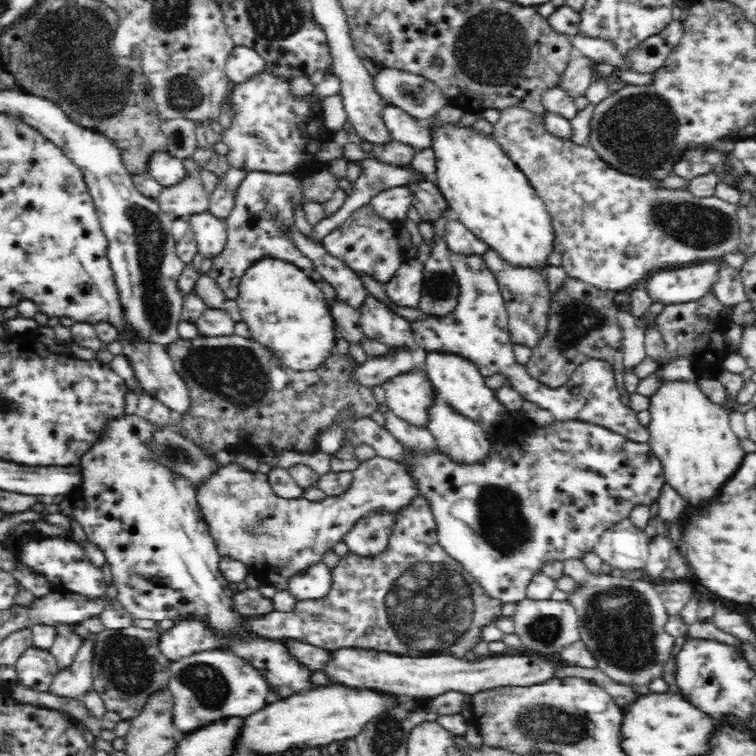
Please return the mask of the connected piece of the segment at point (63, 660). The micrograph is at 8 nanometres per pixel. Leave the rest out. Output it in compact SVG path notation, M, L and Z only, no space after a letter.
M58 621L51 625L55 630L55 639L49 651L58 659L58 665L62 668L74 660L82 646L83 638L78 634L79 623Z

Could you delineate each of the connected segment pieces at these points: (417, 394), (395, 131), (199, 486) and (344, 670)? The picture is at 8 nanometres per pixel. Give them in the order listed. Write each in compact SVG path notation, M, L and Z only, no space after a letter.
M412 370L399 374L381 384L384 402L398 414L414 425L425 426L426 407L432 396L432 384L424 370Z
M390 103L384 109L384 121L397 142L412 149L429 147L429 130L425 120L414 118L402 107Z
M375 454L373 457L359 461L356 468L356 476L346 492L339 495L325 494L321 499L307 499L301 494L293 497L277 495L264 472L256 469L252 471L236 463L228 463L195 482L195 497L199 513L220 558L228 557L241 562L258 580L258 584L272 586L276 592L282 592L288 590L288 584L296 574L322 563L324 556L333 551L334 545L343 542L360 515L380 507L394 509L396 512L397 508L407 503L412 495L418 495L410 477L393 460Z
M341 646L328 649L325 661L319 666L328 682L338 682L346 686L382 686L382 690L394 690L394 694L410 696L432 696L444 694L446 690L468 690L480 692L495 686L530 686L543 683L551 676L550 661L520 654L514 656L488 656L474 662L450 656L426 656L426 658L406 658L390 656L376 650Z

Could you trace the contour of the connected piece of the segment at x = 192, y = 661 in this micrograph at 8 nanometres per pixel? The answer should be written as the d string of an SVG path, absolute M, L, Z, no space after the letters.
M212 649L196 651L183 656L177 661L170 661L169 685L174 693L174 725L184 734L190 734L199 730L202 726L214 722L214 719L222 718L224 715L249 716L253 712L264 707L269 684L262 676L261 670L252 665L244 655L238 655L234 649Z

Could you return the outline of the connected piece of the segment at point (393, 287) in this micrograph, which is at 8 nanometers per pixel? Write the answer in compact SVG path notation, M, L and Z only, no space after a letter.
M407 260L397 271L396 276L384 284L384 292L392 303L400 308L420 307L424 276L422 264Z

